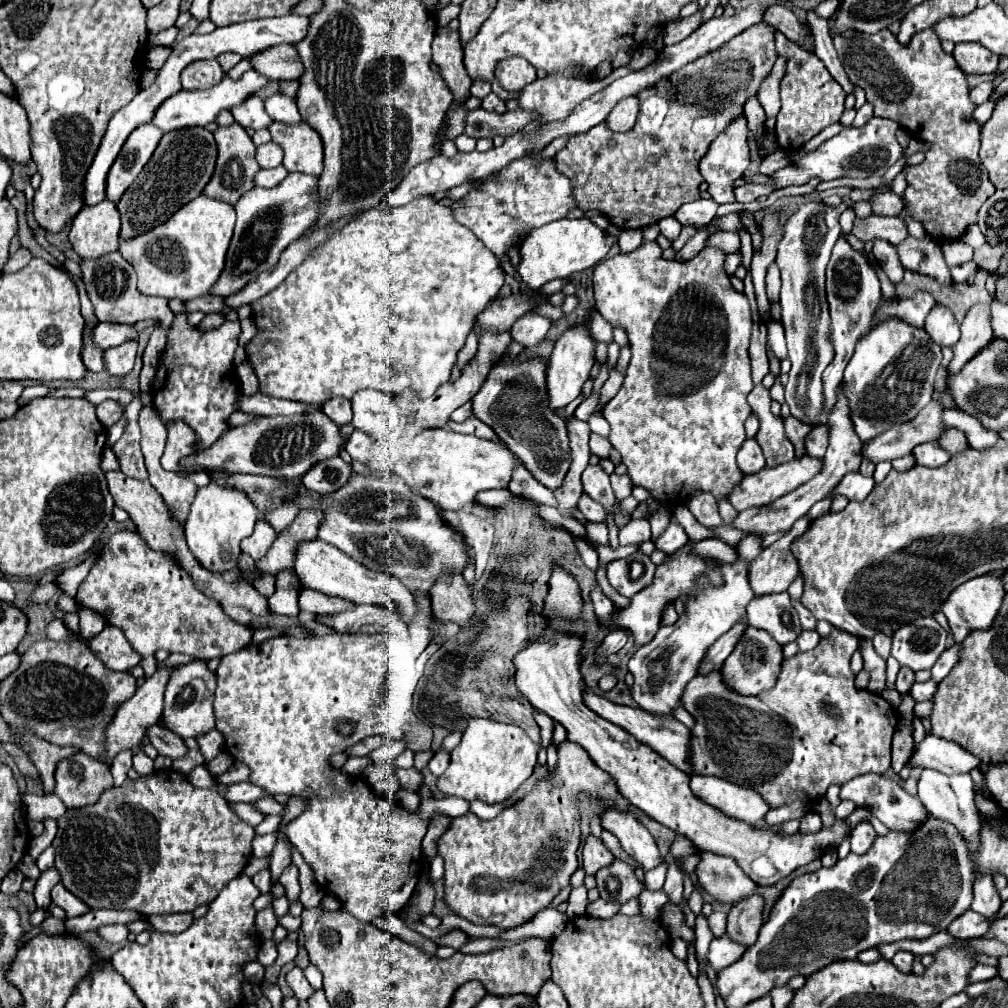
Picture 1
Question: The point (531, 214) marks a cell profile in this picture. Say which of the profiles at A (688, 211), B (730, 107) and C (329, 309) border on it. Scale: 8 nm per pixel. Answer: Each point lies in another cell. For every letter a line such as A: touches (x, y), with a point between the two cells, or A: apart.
A: apart
B: touches (567, 177)
C: touches (473, 233)

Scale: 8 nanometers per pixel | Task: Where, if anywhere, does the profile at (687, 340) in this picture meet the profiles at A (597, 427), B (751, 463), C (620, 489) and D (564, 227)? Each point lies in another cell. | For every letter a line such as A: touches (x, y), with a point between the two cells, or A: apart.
A: touches (609, 425)
B: touches (736, 459)
C: touches (630, 478)
D: touches (600, 261)

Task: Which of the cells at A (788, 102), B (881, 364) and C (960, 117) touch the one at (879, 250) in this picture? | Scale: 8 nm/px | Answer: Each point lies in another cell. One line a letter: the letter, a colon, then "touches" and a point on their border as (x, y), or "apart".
A: apart
B: apart
C: apart

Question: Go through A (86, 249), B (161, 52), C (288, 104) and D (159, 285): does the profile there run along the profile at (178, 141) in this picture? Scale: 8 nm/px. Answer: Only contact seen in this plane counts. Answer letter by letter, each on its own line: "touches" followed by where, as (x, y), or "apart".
A: touches (120, 220)
B: apart
C: apart
D: touches (164, 221)

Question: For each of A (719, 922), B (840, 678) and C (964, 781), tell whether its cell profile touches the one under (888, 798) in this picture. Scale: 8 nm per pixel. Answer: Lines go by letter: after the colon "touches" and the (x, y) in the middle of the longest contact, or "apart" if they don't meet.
A: apart
B: touches (862, 773)
C: touches (922, 804)

